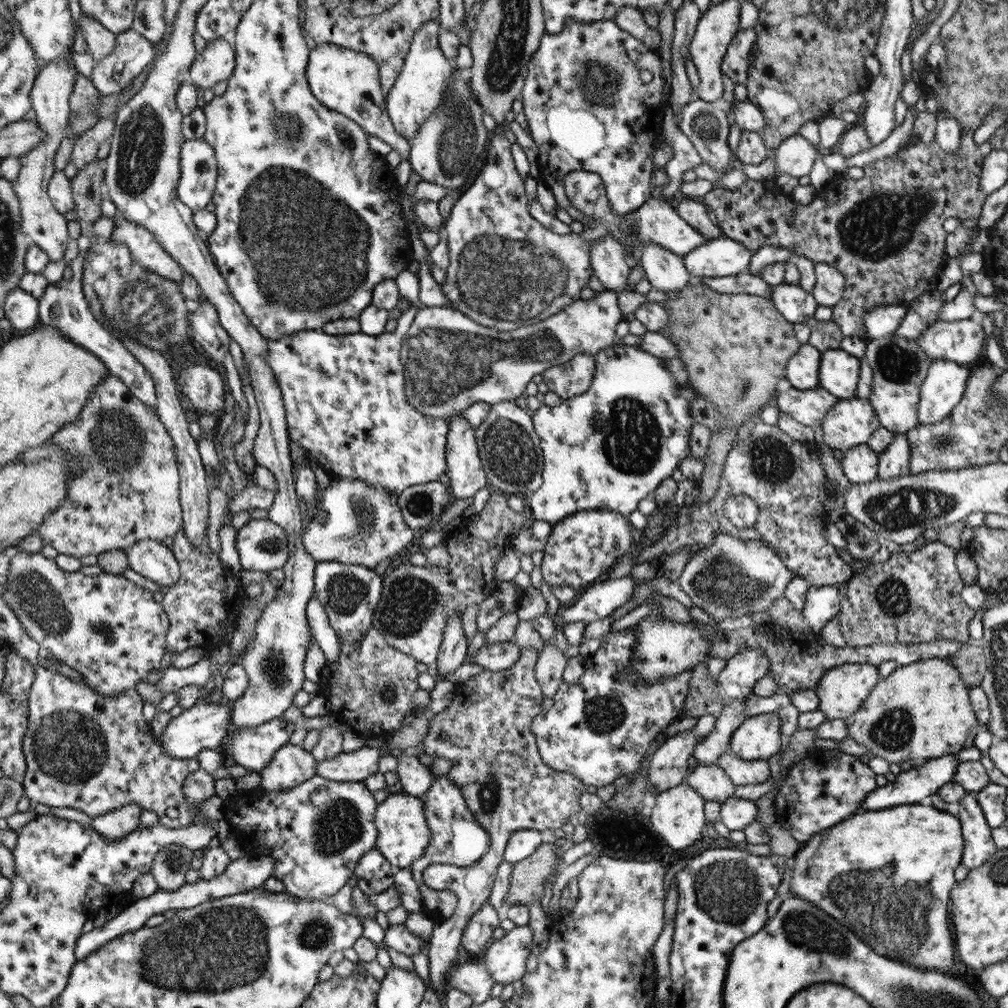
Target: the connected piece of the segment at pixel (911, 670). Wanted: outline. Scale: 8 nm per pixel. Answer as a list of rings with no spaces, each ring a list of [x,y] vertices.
[[[922,658],[913,664],[899,667],[878,681],[858,707],[858,711],[845,720],[848,738],[864,744],[872,752],[872,756],[880,756],[889,763],[896,762],[904,766],[947,754],[956,755],[964,748],[972,747],[979,722],[970,700],[969,689],[958,671],[951,666],[951,662],[944,665],[940,659]]]

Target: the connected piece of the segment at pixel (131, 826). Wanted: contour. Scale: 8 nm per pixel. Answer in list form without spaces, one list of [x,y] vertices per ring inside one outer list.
[[[128,803],[123,807],[114,809],[104,815],[92,818],[92,828],[98,829],[100,835],[106,839],[120,839],[132,833],[140,825],[140,814],[143,810],[136,803]]]

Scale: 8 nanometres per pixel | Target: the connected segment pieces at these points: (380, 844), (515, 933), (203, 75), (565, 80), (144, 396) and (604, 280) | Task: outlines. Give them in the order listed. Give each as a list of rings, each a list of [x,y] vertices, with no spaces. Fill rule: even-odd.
[[[391,790],[386,800],[376,807],[375,824],[379,830],[375,848],[382,852],[387,862],[399,869],[409,868],[416,860],[419,860],[420,856],[424,855],[424,849],[428,847],[432,837],[424,816],[423,797],[407,795],[399,790]]]
[[[529,926],[516,927],[500,940],[492,940],[485,952],[472,960],[486,964],[494,983],[512,984],[516,980],[522,980],[527,973],[526,962],[532,944],[533,931]]]
[[[232,38],[207,44],[206,49],[192,64],[190,82],[201,91],[212,88],[220,80],[228,80],[236,68],[236,54]]]
[[[600,20],[600,22],[588,24],[569,22],[559,34],[549,34],[549,32],[545,32],[545,36],[541,39],[540,47],[534,52],[532,58],[530,58],[528,75],[526,75],[520,98],[523,102],[528,130],[530,130],[531,137],[538,147],[536,162],[540,169],[539,181],[553,192],[560,208],[566,209],[570,205],[565,193],[564,180],[565,176],[572,171],[588,171],[600,175],[605,185],[610,208],[612,208],[616,214],[634,212],[634,210],[640,208],[640,206],[652,196],[650,188],[650,179],[652,178],[652,171],[654,171],[652,160],[654,150],[663,142],[662,120],[666,115],[665,110],[668,108],[668,103],[664,103],[662,99],[664,82],[661,71],[662,68],[658,52],[650,51],[640,40],[634,39],[613,20]],[[642,68],[649,70],[653,74],[652,80],[648,83],[644,83],[641,80],[640,70],[642,70]]]
[[[81,234],[78,238],[78,256],[70,263],[74,276],[72,279],[62,279],[46,287],[45,293],[40,298],[40,325],[52,325],[52,327],[56,327],[62,335],[66,335],[68,339],[72,339],[74,343],[78,343],[78,345],[86,347],[88,351],[92,351],[92,353],[100,356],[104,360],[104,363],[106,363],[108,370],[111,371],[112,376],[116,376],[116,378],[122,380],[135,398],[138,398],[143,404],[157,411],[155,385],[151,380],[152,376],[150,376],[150,372],[144,368],[143,364],[138,362],[138,358],[122,342],[116,340],[116,338],[100,325],[100,322],[96,321],[96,318],[90,312],[88,301],[86,301],[84,293],[82,293],[81,284],[84,254],[86,254],[86,250],[91,245],[92,238]]]
[[[606,235],[594,242],[590,251],[590,264],[595,278],[608,292],[627,290],[631,269],[626,262],[625,247],[614,235]]]

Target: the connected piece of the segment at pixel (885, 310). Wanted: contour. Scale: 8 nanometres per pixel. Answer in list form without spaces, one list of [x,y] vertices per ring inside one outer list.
[[[878,305],[864,312],[864,326],[869,340],[893,334],[904,320],[906,311],[907,307],[902,305]]]

